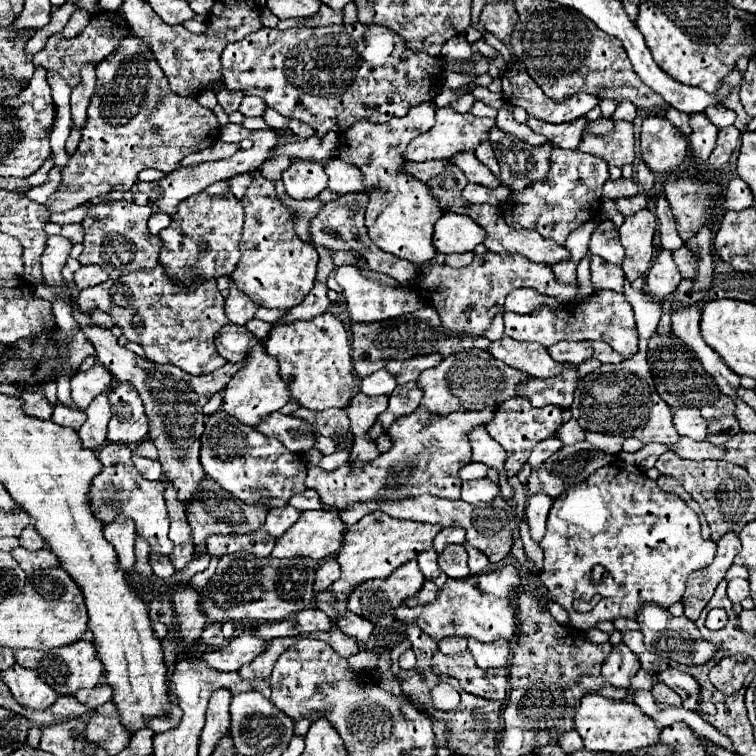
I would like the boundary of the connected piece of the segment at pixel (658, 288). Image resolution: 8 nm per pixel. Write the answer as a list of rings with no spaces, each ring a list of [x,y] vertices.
[[[662,250],[652,268],[648,270],[646,278],[644,278],[644,290],[650,294],[650,298],[654,300],[664,300],[668,294],[672,294],[676,290],[676,286],[680,284],[682,276],[672,260],[672,252],[670,250]]]

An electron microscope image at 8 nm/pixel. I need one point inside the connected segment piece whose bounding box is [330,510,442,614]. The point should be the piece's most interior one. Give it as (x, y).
(374, 547)

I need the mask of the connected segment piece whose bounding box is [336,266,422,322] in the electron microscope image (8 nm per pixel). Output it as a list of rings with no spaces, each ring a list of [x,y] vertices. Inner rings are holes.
[[[354,266],[336,268],[336,282],[344,288],[344,298],[348,304],[350,322],[378,322],[392,316],[402,316],[414,312],[422,306],[422,298],[412,288],[392,288],[374,280],[366,280]],[[420,304],[420,306],[418,306]]]

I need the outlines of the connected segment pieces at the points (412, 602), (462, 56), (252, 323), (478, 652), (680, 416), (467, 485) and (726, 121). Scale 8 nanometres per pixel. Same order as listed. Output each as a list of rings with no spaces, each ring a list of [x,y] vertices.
[[[426,582],[426,584],[424,584],[424,588],[422,588],[422,592],[420,592],[416,598],[406,600],[406,604],[408,604],[408,606],[416,606],[416,604],[430,604],[432,600],[436,600],[436,598],[438,598],[438,594],[440,594],[440,588],[438,588],[434,582]]]
[[[462,34],[450,38],[450,40],[442,46],[442,56],[452,58],[452,60],[466,60],[466,58],[470,58],[470,54],[472,54],[470,44],[464,40]]]
[[[252,318],[252,320],[248,320],[246,324],[244,324],[244,328],[246,330],[250,330],[258,340],[264,340],[266,336],[268,336],[268,332],[270,332],[270,328],[272,328],[272,324],[268,324],[268,322],[262,322],[262,320],[256,320],[256,318]]]
[[[468,640],[468,650],[482,670],[506,668],[508,660],[510,660],[510,648],[508,648],[506,640],[496,640],[490,644],[482,644],[478,640]]]
[[[680,408],[680,410],[672,410],[672,414],[674,414],[676,430],[682,436],[688,436],[692,440],[706,440],[708,426],[706,420],[702,420],[698,408]]]
[[[488,478],[462,482],[462,500],[470,504],[489,504],[496,494],[498,494],[498,486]]]
[[[714,106],[714,108],[706,108],[704,112],[708,116],[708,120],[716,126],[716,128],[728,128],[734,124],[736,120],[736,112],[732,112],[726,106]]]

